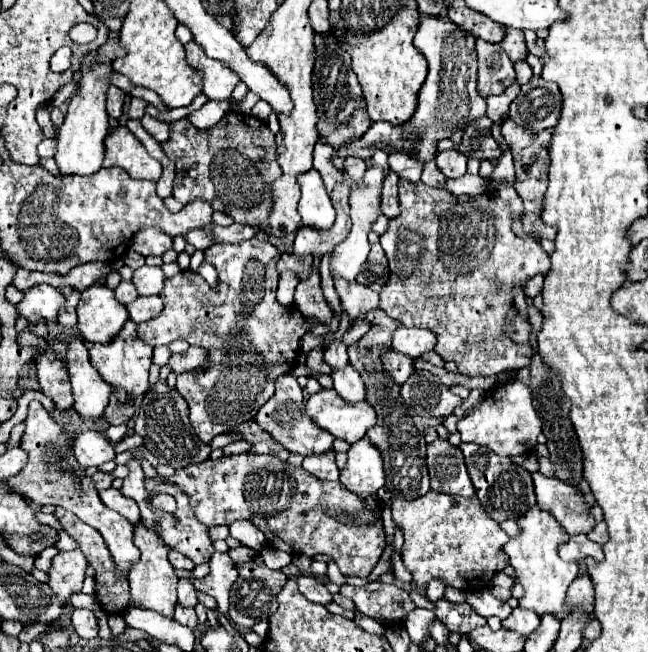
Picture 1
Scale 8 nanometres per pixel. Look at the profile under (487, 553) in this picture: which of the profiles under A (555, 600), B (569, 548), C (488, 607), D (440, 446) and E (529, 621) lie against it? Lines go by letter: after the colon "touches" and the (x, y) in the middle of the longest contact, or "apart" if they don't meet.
A: touches (505, 551)
B: apart
C: touches (477, 589)
D: touches (452, 494)
E: apart

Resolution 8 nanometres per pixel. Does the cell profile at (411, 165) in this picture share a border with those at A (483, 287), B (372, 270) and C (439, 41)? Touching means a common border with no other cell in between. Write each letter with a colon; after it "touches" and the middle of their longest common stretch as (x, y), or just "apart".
A: touches (409, 180)
B: apart
C: touches (407, 152)

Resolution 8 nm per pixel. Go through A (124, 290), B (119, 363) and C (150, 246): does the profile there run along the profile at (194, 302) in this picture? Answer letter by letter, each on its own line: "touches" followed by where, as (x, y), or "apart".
A: apart
B: touches (141, 339)
C: apart

